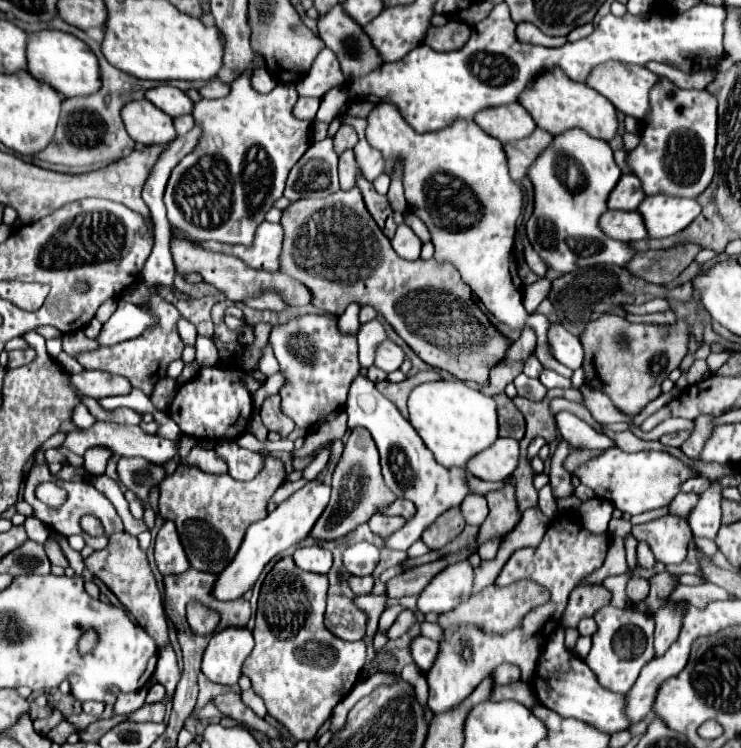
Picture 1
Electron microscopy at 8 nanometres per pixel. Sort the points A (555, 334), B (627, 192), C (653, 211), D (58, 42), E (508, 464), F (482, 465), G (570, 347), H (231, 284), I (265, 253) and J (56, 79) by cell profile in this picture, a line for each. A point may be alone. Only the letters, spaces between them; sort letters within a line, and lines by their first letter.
A G
B
C
D J
E F
H
I

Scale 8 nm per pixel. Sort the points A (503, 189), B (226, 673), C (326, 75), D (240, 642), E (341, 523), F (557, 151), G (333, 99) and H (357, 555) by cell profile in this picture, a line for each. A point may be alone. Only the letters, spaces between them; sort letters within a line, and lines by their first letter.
A
B D
C
E
F
G
H

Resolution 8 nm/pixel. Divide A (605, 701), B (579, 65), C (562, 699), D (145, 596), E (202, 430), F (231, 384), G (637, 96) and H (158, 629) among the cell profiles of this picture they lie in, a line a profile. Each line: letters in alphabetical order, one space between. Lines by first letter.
A C
B
D H
E F
G

